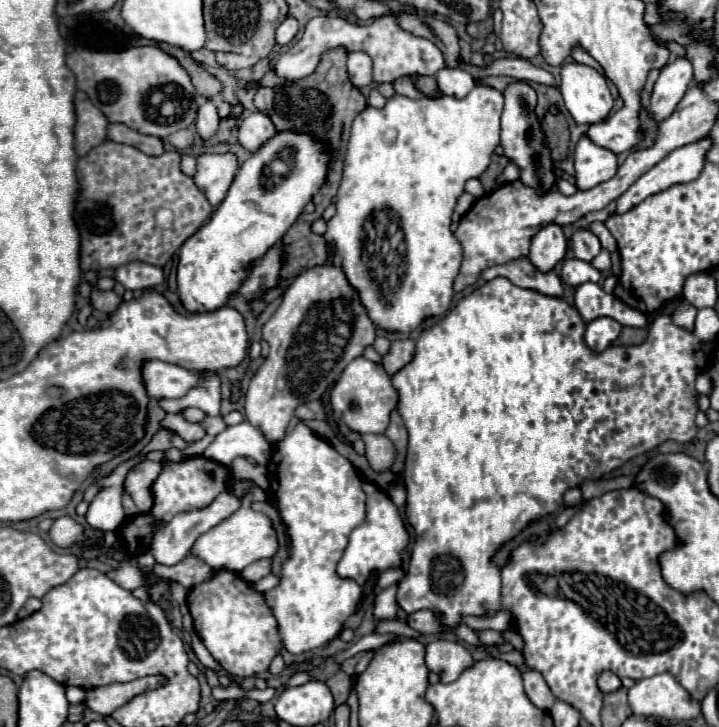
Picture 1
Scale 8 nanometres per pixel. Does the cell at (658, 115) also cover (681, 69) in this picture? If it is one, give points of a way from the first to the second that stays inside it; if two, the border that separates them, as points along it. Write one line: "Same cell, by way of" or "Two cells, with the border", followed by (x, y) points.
Same cell, by way of (664, 109), (676, 77)

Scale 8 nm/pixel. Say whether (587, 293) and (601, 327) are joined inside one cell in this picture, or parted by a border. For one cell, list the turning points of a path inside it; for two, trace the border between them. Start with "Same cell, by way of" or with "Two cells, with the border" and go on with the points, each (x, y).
Two cells, with the border (586, 323), (590, 323), (592, 322), (592, 320), (596, 320), (596, 318), (610, 317), (614, 320), (617, 320), (623, 327)

